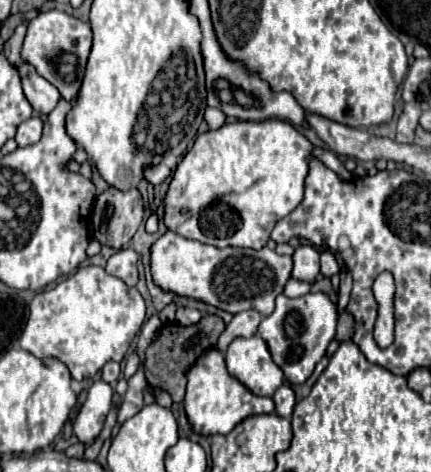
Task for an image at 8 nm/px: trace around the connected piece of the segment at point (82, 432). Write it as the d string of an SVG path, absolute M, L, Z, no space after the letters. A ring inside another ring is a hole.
M98 380L88 390L88 398L82 404L76 420L74 420L74 434L80 442L92 444L94 438L100 434L106 414L112 404L112 388L104 380Z

